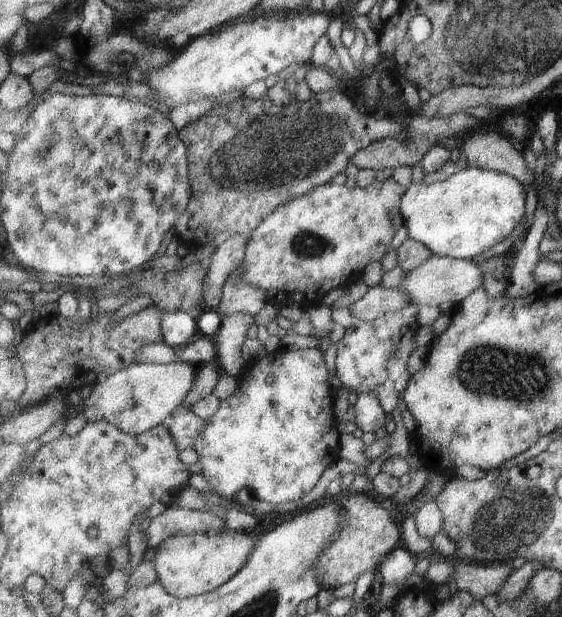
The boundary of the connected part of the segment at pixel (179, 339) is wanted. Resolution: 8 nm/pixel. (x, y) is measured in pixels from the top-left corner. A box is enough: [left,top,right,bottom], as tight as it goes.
[162,311,201,350]

